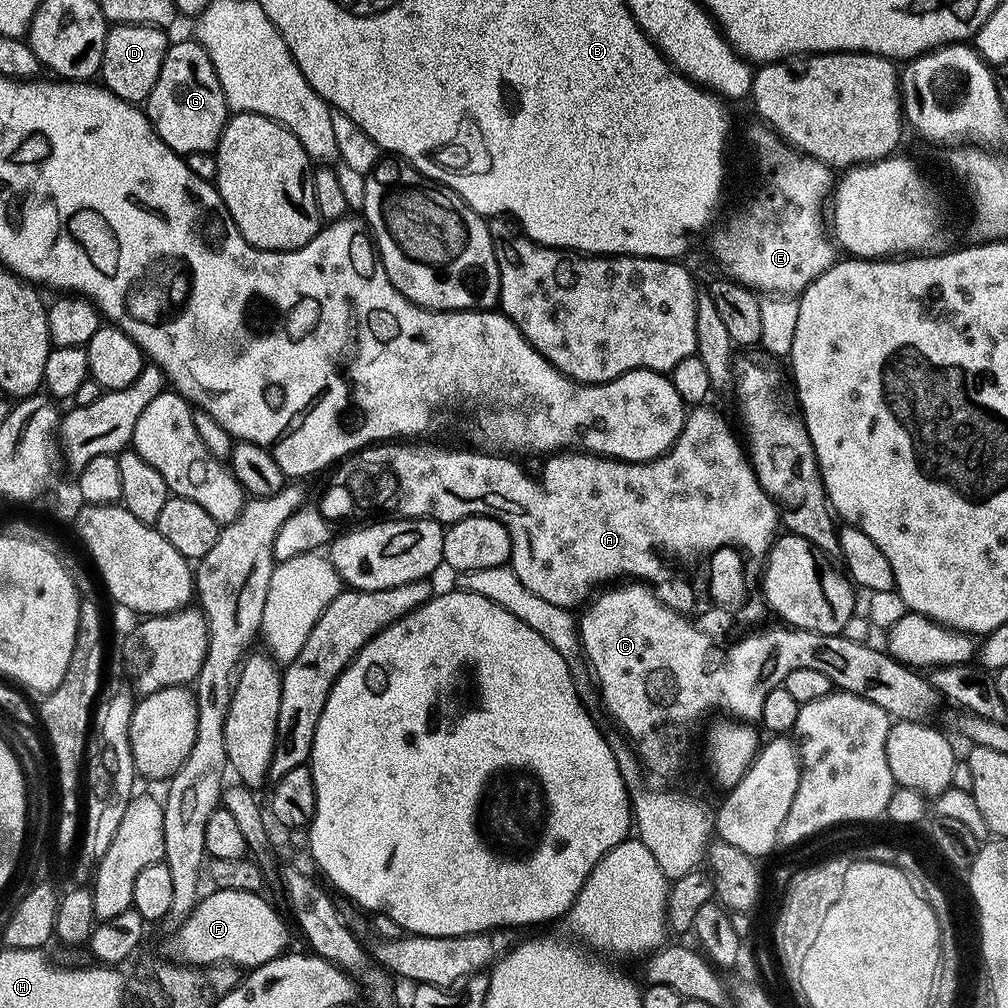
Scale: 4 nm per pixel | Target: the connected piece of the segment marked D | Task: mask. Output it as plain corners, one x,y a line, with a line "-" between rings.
118,24
109,27
106,46
103,47
103,62
98,73
104,87
131,104
139,105
147,101
148,92
158,78
158,70
162,70
166,51
164,36
161,29
142,24

